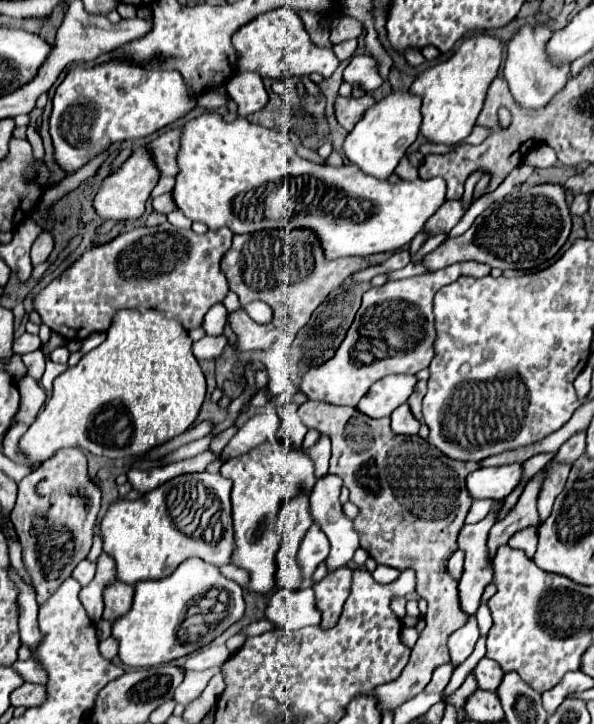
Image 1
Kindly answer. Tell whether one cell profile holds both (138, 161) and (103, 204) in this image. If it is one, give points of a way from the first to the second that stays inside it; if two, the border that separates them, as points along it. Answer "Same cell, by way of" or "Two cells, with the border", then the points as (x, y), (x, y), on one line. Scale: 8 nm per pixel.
Same cell, by way of (135, 183)

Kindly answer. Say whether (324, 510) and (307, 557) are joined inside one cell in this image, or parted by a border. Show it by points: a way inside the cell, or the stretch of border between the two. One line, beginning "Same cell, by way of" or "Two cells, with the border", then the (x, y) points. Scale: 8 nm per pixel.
Two cells, with the border (313, 522), (316, 522), (318, 523), (318, 525), (320, 525), (322, 531), (324, 531), (328, 539)

